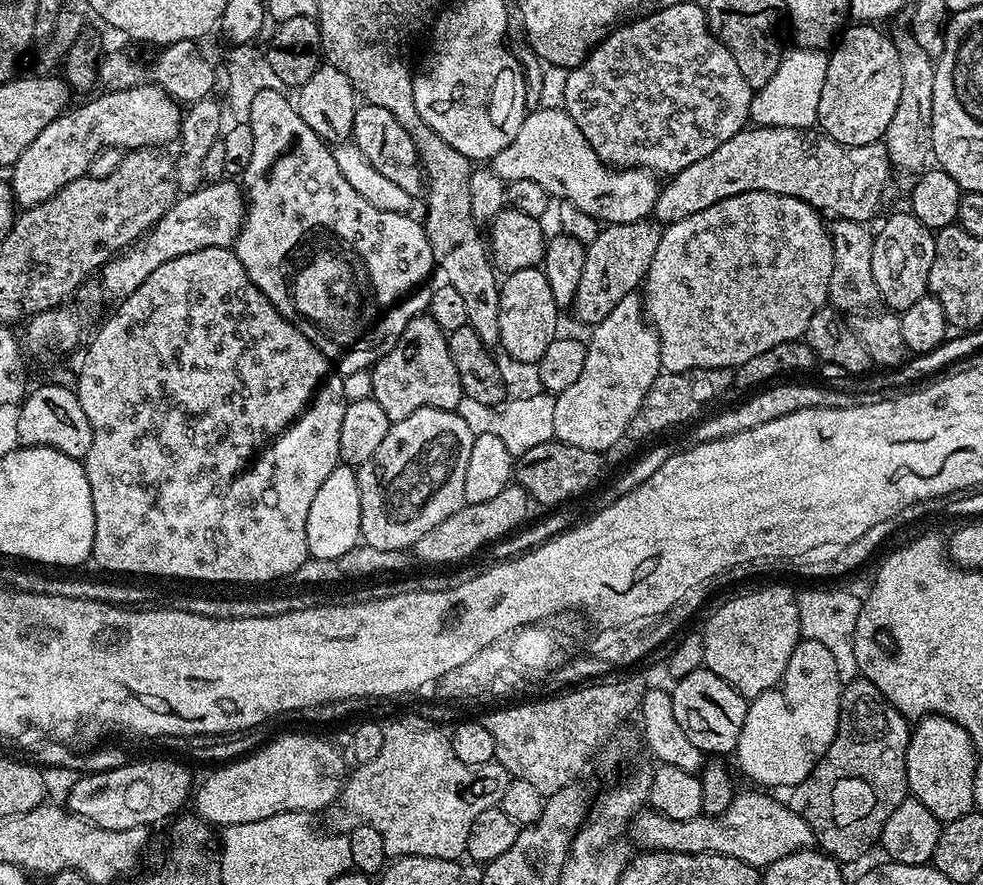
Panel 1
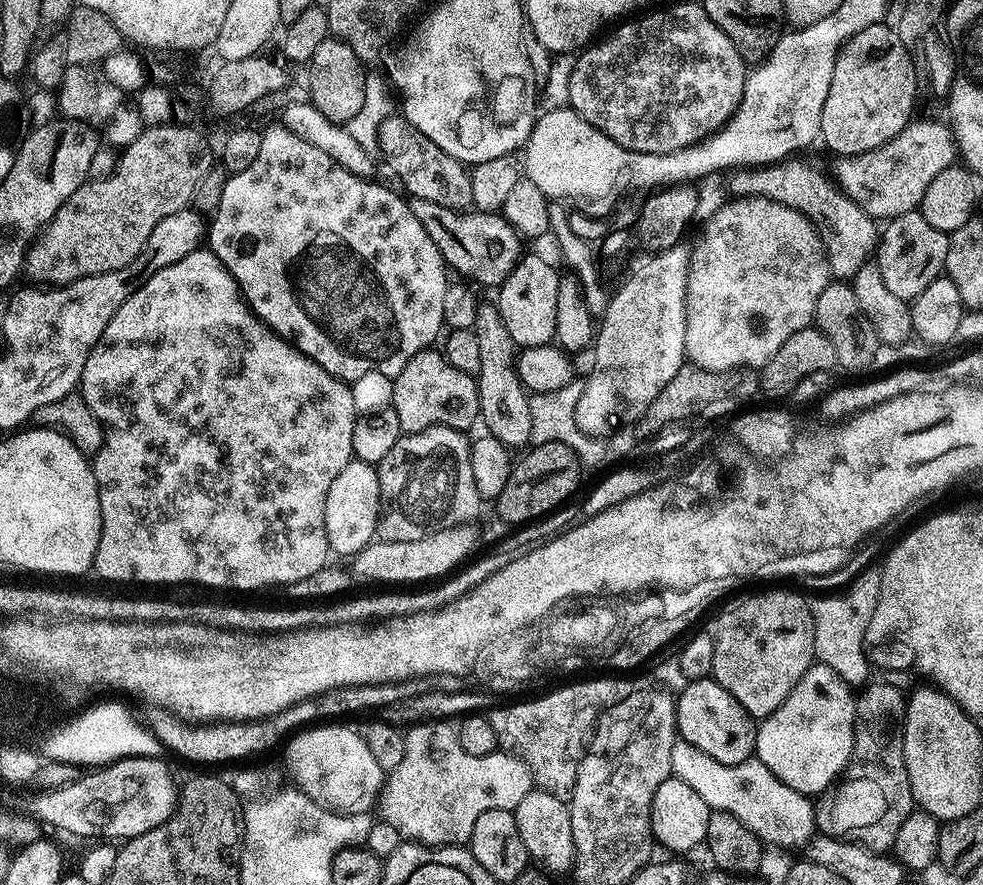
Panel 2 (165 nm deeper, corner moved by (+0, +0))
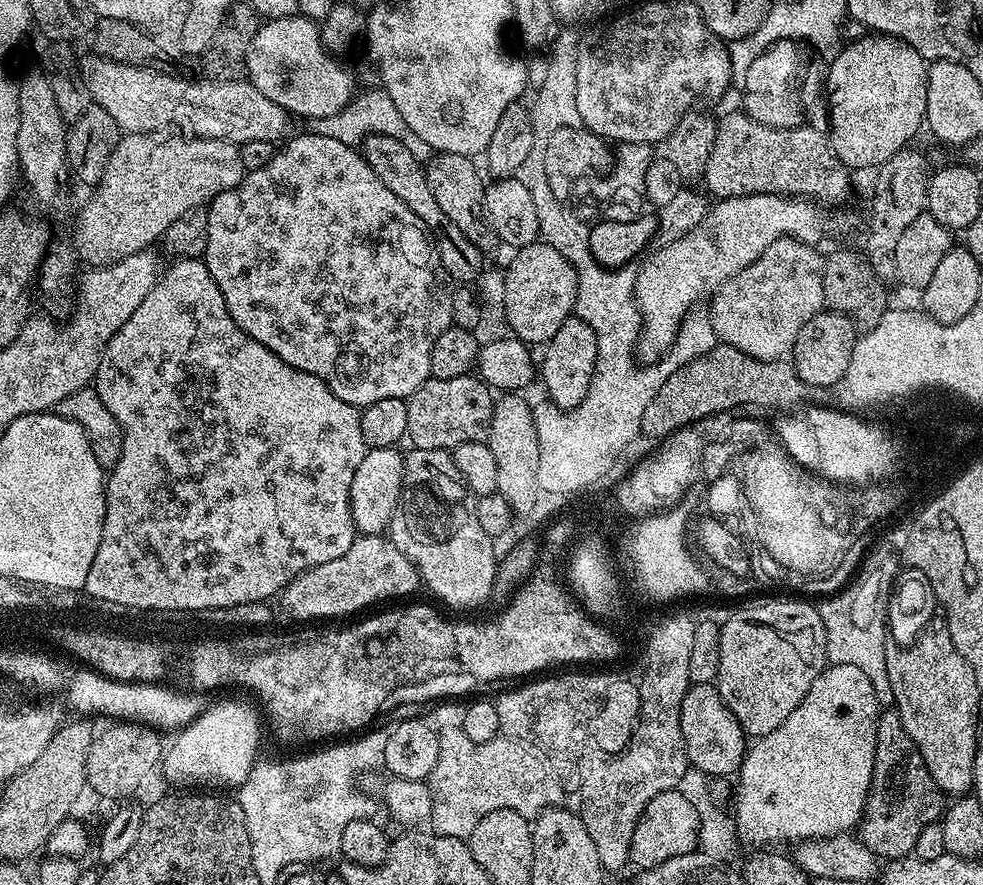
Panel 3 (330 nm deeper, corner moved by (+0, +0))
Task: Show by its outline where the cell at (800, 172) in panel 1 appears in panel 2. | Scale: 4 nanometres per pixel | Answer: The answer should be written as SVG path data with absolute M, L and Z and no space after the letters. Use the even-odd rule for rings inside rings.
M916 118L878 150L837 159L836 176L840 187L867 216L877 222L887 222L895 216L917 211L926 186L930 186L942 170L953 167L957 160L958 145L951 127L936 120Z

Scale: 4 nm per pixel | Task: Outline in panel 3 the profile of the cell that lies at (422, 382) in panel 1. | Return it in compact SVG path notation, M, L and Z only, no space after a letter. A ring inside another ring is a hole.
M469 374L458 378L429 378L413 395L407 397L407 439L412 448L422 450L450 450L462 442L487 441L488 427L494 403L493 389L483 380Z

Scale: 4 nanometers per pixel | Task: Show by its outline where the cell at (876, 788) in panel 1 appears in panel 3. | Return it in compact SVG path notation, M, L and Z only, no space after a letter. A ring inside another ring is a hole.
M896 710L881 711L876 720L876 757L872 785L864 814L858 825L858 839L881 861L902 860L916 851L918 834L943 817L946 796L935 784L918 746L903 729Z

